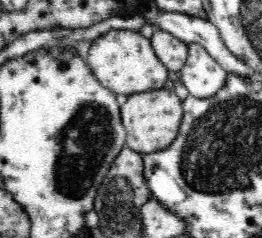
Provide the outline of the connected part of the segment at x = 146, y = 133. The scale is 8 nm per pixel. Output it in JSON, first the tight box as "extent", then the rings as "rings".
{"extent":[121,87,182,154],"rings":[[[163,87],[127,96],[121,106],[122,124],[127,132],[126,147],[141,154],[170,147],[173,140],[177,138],[182,118],[182,101],[173,90]]]}

